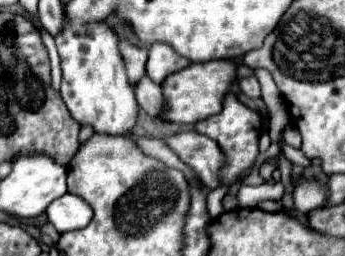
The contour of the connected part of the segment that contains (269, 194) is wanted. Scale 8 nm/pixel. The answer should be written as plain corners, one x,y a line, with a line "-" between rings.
281,181
273,184
264,182
260,185
247,185
243,183
237,193
237,199
240,208
255,208
263,200
277,200
277,194
279,194
279,198
283,196
283,184
281,184

